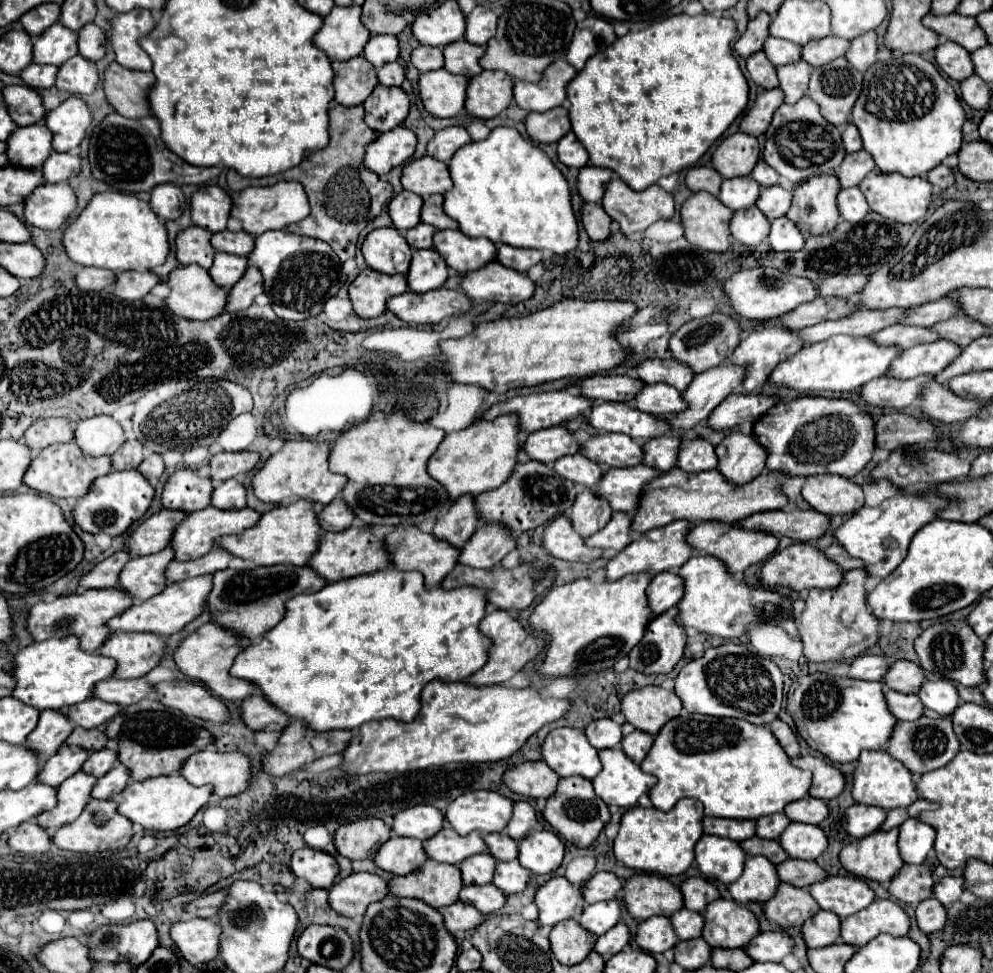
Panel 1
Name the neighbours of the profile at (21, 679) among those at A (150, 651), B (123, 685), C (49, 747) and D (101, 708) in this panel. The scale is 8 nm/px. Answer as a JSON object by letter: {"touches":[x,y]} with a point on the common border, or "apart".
{"A":{"touches":[110,658]},"B":{"touches":[98,681]},"C":{"touches":[53,709]},"D":{"touches":[77,702]}}

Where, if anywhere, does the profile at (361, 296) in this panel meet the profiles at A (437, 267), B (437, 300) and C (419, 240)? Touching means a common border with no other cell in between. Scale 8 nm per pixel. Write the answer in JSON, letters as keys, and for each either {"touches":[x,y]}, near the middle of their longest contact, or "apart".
{"A":{"touches":[407,282]},"B":{"touches":[394,296]},"C":"apart"}

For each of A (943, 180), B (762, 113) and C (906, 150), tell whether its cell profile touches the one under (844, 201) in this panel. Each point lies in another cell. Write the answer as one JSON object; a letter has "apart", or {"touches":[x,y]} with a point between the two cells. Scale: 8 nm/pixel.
{"A":"apart","B":"apart","C":"apart"}

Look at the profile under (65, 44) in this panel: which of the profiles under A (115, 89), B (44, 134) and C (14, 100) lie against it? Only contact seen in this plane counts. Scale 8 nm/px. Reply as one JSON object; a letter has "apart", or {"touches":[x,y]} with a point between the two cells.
{"A":"apart","B":"apart","C":"apart"}

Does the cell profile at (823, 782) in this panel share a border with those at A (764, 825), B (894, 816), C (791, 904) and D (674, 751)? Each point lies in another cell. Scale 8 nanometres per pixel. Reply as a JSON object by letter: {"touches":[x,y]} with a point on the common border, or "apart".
{"A":"apart","B":"apart","C":"apart","D":{"touches":[804,769]}}

